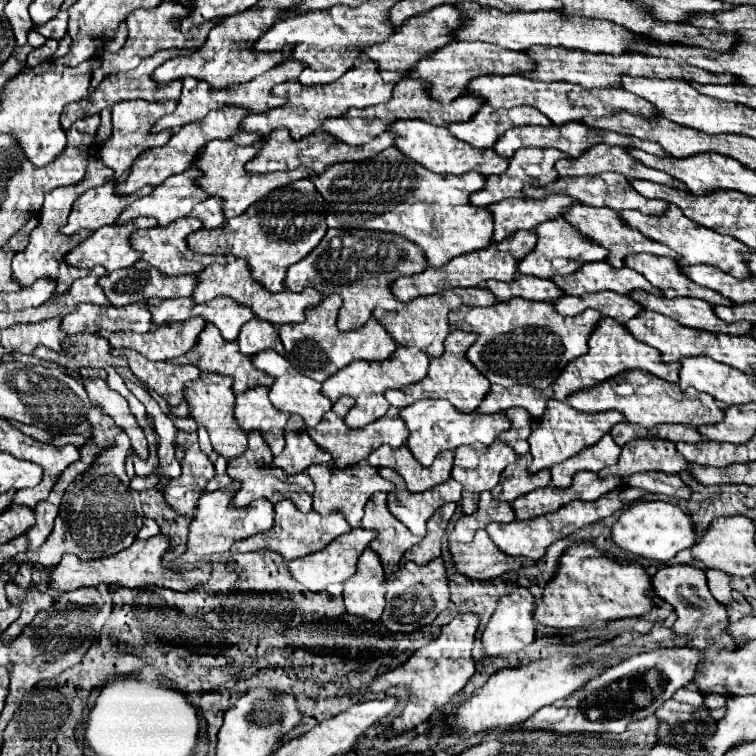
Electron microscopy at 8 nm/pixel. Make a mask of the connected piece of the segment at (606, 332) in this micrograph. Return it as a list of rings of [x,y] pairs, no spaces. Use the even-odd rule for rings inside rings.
[[[605,317],[597,327],[595,331],[591,333],[589,337],[589,351],[585,353],[585,357],[579,357],[575,363],[567,365],[567,369],[563,369],[563,373],[557,377],[555,385],[551,385],[551,397],[557,399],[557,401],[565,401],[569,395],[581,391],[581,389],[589,389],[589,387],[595,387],[623,371],[629,371],[629,369],[643,369],[643,371],[649,371],[651,375],[659,377],[659,379],[665,379],[669,383],[677,383],[679,381],[679,369],[681,369],[681,363],[663,363],[661,359],[661,353],[647,345],[647,343],[641,343],[637,341],[627,329],[625,325],[613,321],[611,317]]]

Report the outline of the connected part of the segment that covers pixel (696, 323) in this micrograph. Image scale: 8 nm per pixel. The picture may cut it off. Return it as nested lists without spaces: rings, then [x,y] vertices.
[[[635,291],[629,295],[635,297],[635,301],[643,301],[643,305],[647,305],[647,309],[667,315],[691,329],[703,329],[703,331],[723,333],[723,335],[749,335],[753,331],[753,325],[747,325],[747,321],[737,321],[731,325],[721,321],[715,315],[713,305],[709,305],[707,301],[701,301],[701,299],[693,299],[693,297],[665,299],[665,297],[649,295],[645,291]]]

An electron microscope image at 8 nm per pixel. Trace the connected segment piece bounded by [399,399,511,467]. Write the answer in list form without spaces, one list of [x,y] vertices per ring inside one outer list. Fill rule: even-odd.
[[[445,399],[415,401],[411,407],[401,409],[399,415],[407,423],[407,429],[411,431],[407,445],[413,451],[415,459],[425,467],[429,467],[433,463],[433,459],[445,449],[457,449],[459,445],[473,445],[473,443],[491,445],[499,437],[501,431],[511,427],[511,421],[503,413],[489,413],[489,415],[471,413],[471,415],[467,415],[467,413],[461,413],[459,409],[455,409]]]

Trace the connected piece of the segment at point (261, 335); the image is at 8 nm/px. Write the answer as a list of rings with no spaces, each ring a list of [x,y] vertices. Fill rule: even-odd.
[[[251,319],[249,323],[243,325],[237,341],[239,341],[241,353],[245,353],[245,355],[255,355],[255,353],[261,353],[265,349],[273,349],[279,355],[285,355],[285,347],[279,339],[277,327],[271,325],[269,321]]]

